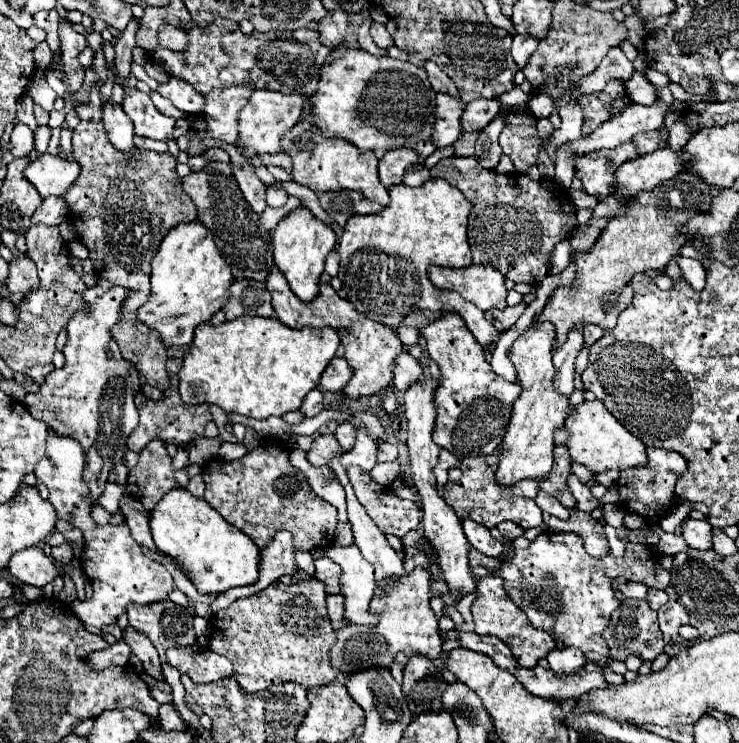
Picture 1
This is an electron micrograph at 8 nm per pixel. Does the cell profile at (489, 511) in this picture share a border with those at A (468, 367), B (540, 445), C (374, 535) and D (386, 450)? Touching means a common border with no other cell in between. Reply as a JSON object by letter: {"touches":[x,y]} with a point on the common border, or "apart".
{"A":{"touches":[481,455]},"B":{"touches":[512,483]},"C":"apart","D":"apart"}

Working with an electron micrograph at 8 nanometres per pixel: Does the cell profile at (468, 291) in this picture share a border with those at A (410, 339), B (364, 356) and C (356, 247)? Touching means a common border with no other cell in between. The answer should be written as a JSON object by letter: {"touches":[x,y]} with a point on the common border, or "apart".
{"A":"apart","B":"apart","C":{"touches":[442,266]}}

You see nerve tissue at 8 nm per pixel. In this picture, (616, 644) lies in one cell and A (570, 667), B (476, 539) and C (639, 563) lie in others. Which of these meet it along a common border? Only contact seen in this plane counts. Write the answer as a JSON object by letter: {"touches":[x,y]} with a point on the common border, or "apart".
{"A":"apart","B":"apart","C":{"touches":[607,628]}}

